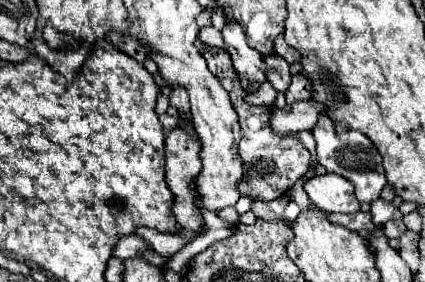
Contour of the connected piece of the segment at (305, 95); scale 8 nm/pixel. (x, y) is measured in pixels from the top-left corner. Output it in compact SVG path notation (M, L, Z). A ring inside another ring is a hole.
M295 74L291 78L291 86L285 92L287 104L293 104L297 100L311 100L311 88L309 88L309 80L305 80L305 76Z

